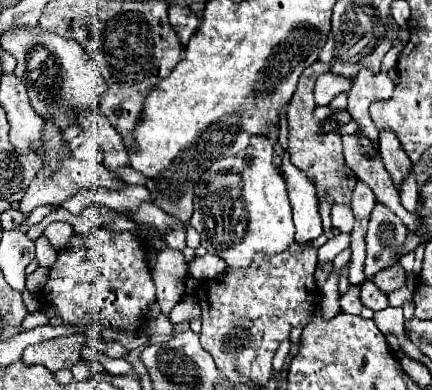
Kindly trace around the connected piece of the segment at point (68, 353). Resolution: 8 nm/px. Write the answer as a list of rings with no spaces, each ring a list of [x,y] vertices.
[[[73,334],[73,336],[61,336],[61,338],[53,338],[35,346],[27,346],[23,350],[23,358],[21,362],[25,366],[35,366],[35,364],[43,364],[47,366],[51,372],[57,372],[61,368],[71,368],[73,364],[77,364],[81,360],[81,348],[87,342],[87,338],[83,334]]]

